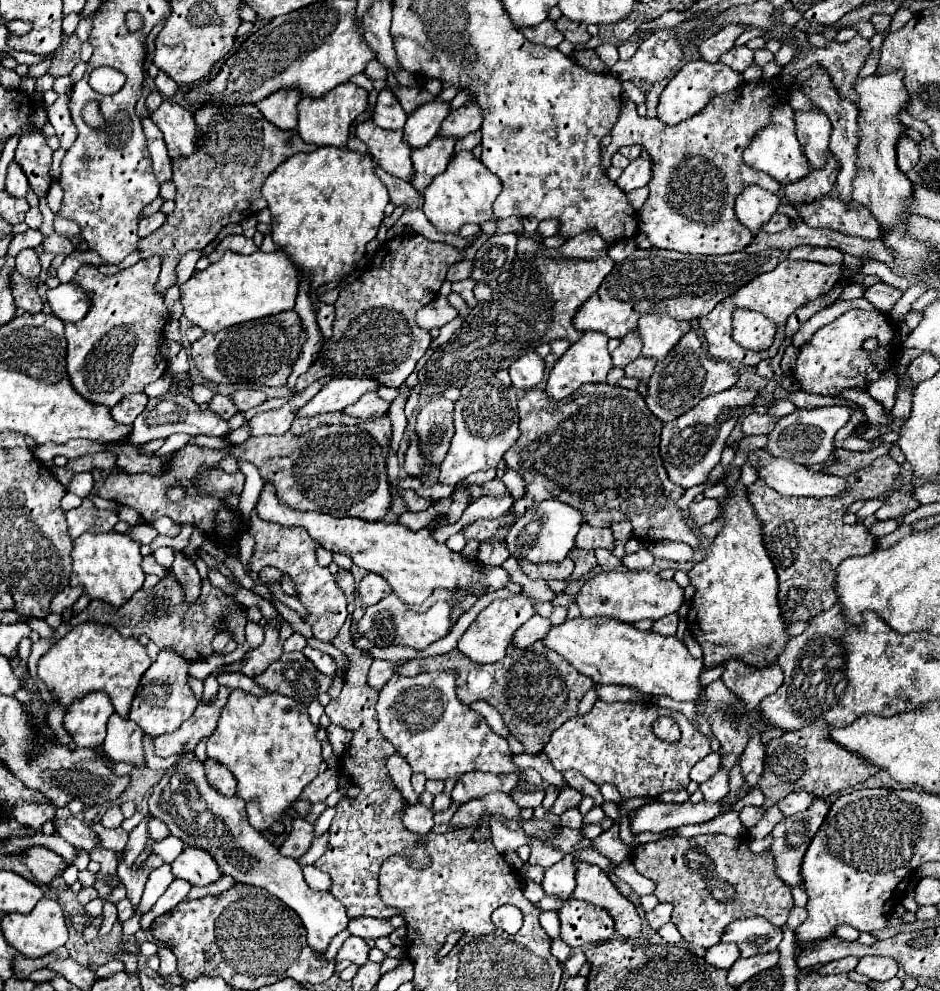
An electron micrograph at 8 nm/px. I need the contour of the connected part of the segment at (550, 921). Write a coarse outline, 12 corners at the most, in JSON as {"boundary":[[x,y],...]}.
{"boundary":[[555,910],[541,912],[539,924],[551,938],[559,936]]}

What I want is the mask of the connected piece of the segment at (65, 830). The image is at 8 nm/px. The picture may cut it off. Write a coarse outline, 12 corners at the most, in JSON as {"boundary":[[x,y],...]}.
{"boundary":[[53,818],[57,832],[75,848],[91,852],[97,832],[79,818]]}

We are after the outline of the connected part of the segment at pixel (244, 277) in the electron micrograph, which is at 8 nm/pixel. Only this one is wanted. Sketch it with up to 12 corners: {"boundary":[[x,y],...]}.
{"boundary":[[285,252],[221,260],[179,286],[205,332],[293,310]]}

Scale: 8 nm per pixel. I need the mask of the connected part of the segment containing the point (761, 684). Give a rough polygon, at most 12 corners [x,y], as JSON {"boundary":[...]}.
{"boundary":[[733,658],[721,680],[753,710],[777,692],[779,664],[753,668]]}

